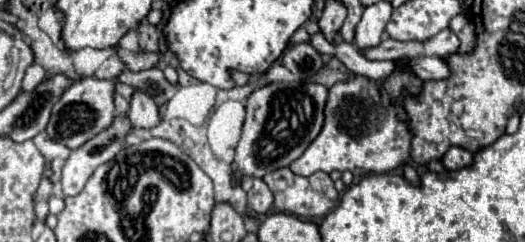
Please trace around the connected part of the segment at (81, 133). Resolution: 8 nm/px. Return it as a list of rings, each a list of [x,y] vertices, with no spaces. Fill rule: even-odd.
[[[94,76],[74,82],[52,108],[52,116],[48,122],[48,136],[54,140],[60,138],[60,144],[74,150],[74,148],[80,148],[84,142],[92,140],[96,134],[100,134],[100,130],[106,130],[114,122],[116,82],[118,78],[100,80]]]

